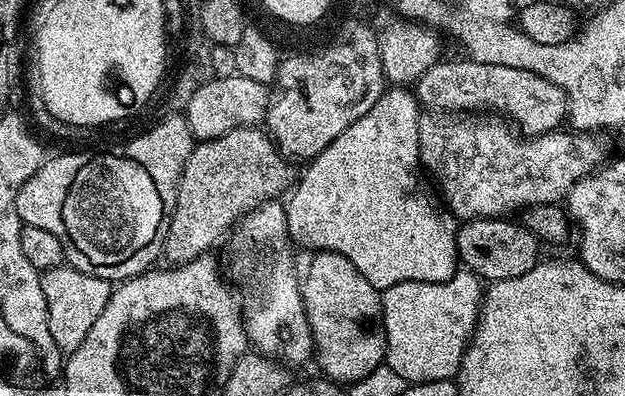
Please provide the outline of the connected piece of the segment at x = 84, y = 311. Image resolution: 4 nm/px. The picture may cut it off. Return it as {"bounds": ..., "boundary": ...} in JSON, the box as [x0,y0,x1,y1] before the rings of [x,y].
{"bounds":[41,263,114,354],"boundary":[[[68,263],[44,270],[41,273],[41,286],[43,299],[47,299],[47,327],[51,331],[51,339],[55,339],[62,354],[74,353],[79,343],[87,339],[87,331],[91,331],[95,319],[99,319],[103,307],[107,307],[107,299],[113,294],[114,286],[95,275],[73,269]]]}

